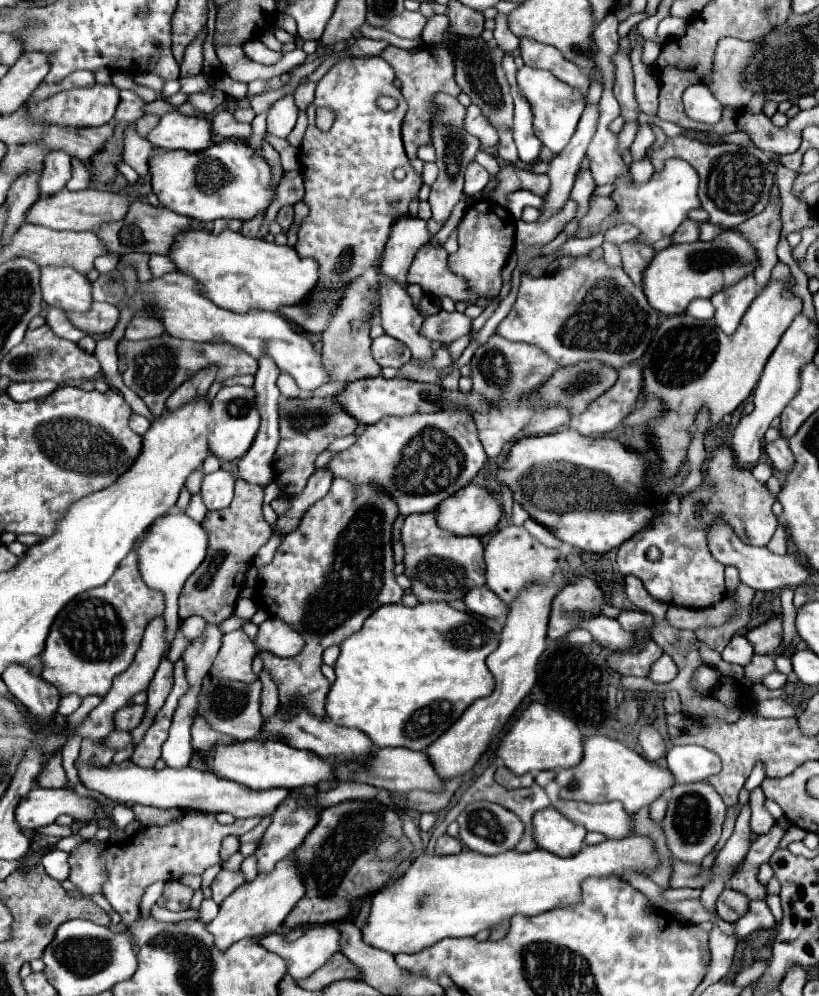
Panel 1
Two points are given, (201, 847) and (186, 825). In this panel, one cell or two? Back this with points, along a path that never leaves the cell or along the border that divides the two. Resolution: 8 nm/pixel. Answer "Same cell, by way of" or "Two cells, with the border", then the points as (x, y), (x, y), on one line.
Same cell, by way of (195, 834)

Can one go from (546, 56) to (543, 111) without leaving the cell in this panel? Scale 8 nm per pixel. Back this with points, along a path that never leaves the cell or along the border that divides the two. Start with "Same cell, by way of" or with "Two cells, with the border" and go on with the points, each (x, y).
Two cells, with the border (525, 64), (534, 69), (549, 71), (565, 84), (578, 88), (582, 95), (585, 96)

